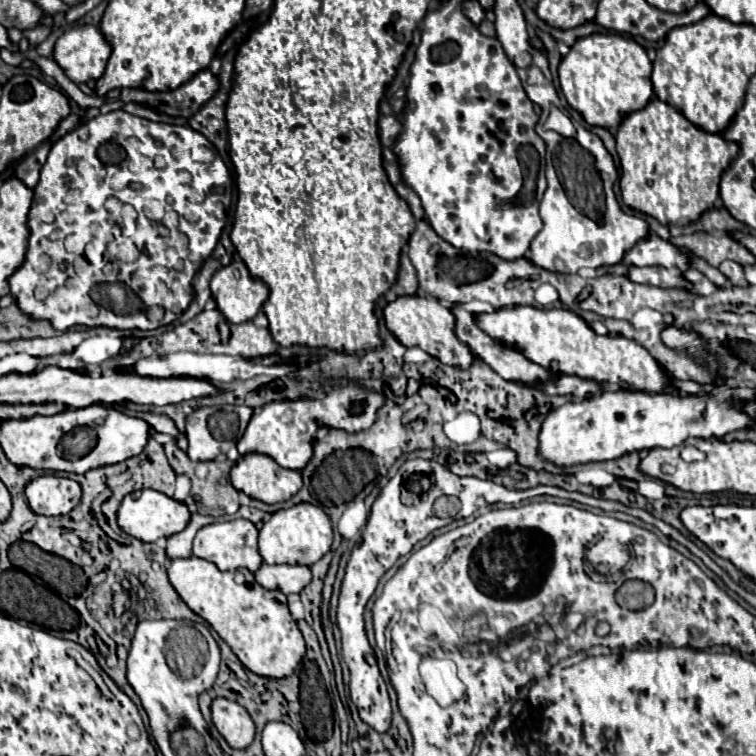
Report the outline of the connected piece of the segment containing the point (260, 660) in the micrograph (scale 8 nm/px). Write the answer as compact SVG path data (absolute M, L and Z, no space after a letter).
M197 556L171 560L171 566L167 568L167 576L175 592L181 596L181 600L195 614L199 614L211 624L211 628L229 644L229 648L235 652L235 656L241 660L245 668L267 678L285 678L293 674L293 670L305 656L305 640L297 628L297 622L289 614L287 598L285 594L281 594L281 590L265 590L245 568L239 568L235 572L221 572L213 562L207 562Z

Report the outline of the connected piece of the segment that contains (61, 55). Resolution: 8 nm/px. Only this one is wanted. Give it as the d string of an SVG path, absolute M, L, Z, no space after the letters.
M93 24L69 28L59 36L53 50L55 62L75 84L87 82L91 78L101 78L109 56L111 44L105 40L103 32Z

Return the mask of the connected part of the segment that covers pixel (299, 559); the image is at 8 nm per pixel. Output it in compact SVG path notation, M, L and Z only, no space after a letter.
M301 502L287 510L277 510L259 530L259 554L267 564L305 564L321 560L333 542L333 526L329 516L313 504Z

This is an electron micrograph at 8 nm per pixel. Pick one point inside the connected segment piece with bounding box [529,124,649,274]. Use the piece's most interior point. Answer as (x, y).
(557, 247)

